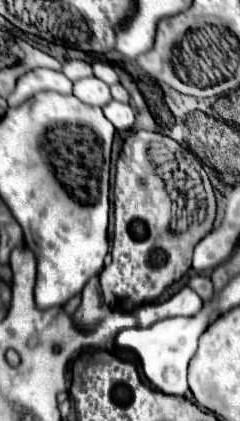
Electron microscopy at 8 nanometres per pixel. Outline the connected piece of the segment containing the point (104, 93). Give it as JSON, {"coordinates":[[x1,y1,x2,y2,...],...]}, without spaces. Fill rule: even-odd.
{"coordinates":[[86,77,86,79,74,81,74,95,82,103,86,103,86,105,98,105,98,107,104,107,112,99,110,87,104,81,96,79,96,77]]}

